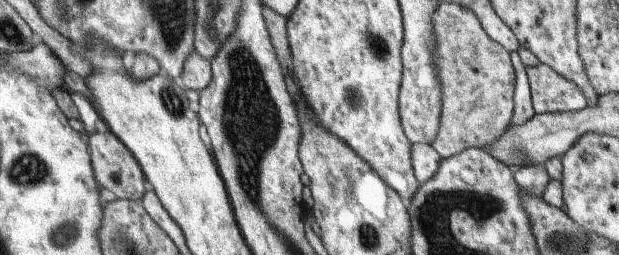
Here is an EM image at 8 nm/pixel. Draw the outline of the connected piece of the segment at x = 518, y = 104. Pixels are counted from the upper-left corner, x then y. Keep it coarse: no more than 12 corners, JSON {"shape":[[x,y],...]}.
{"shape":[[509,52],[515,74],[513,111],[508,125],[522,125],[534,115],[525,66]]}

